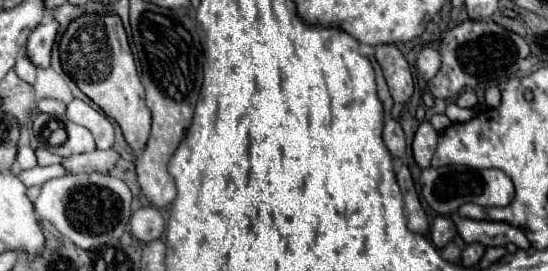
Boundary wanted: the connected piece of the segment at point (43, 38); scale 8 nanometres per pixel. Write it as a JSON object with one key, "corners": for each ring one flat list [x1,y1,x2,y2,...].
{"corners":[[48,18,30,32,26,42,26,56,34,66,38,68,50,66,50,50,56,38,56,30,58,30,58,22]]}

